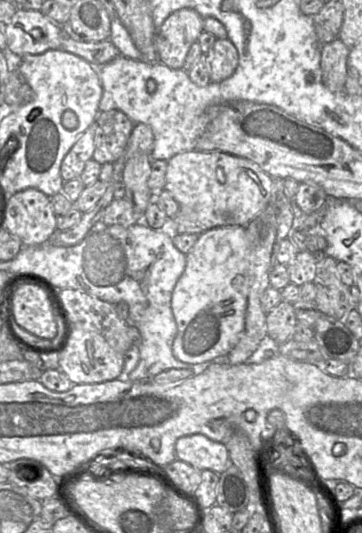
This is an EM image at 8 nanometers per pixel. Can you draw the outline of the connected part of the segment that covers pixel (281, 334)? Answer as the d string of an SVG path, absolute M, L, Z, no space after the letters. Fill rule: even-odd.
M283 300L266 314L267 334L277 343L293 339L297 325L296 310Z

